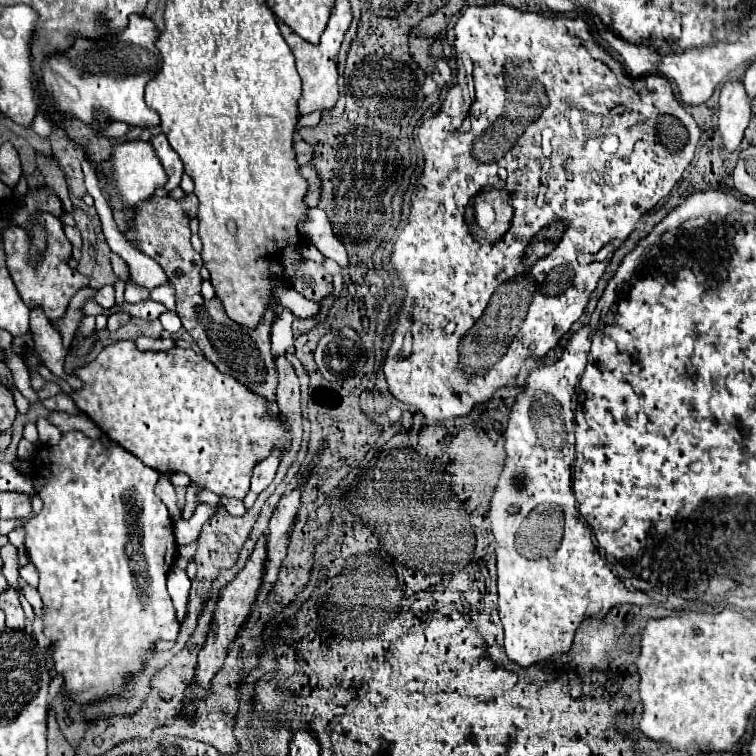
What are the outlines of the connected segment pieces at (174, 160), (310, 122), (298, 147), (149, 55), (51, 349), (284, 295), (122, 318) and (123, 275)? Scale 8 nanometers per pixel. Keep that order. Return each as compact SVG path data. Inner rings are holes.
M164 132L150 136L148 142L154 146L154 152L156 152L160 164L162 164L164 170L166 170L166 176L168 176L166 190L174 190L174 188L180 184L180 178L182 178L182 174L184 174L182 160L178 160L176 152L170 148L170 144L168 144Z
M314 111L307 115L301 115L297 123L297 128L315 126L320 122L322 116L323 112L320 111Z
M294 142L294 152L296 152L296 162L298 166L304 166L312 160L312 146L306 142Z
M132 14L128 20L128 26L118 34L106 34L96 40L76 36L74 44L64 52L64 56L54 54L44 60L40 74L32 74L32 86L42 98L50 100L54 108L58 108L64 114L70 114L72 118L84 124L100 122L96 120L100 116L104 122L126 122L128 126L138 126L148 130L156 128L158 114L152 112L144 102L144 88L158 74L158 68L160 68L160 56L154 46L156 36L158 34L154 30L152 20L140 14Z
M34 306L30 310L30 328L34 330L34 338L36 338L36 344L34 344L34 350L38 352L38 356L42 358L42 362L46 364L46 368L58 376L58 378L64 378L66 372L62 368L64 364L64 356L66 356L66 350L62 346L62 338L60 334L52 328L50 320L44 316L42 308Z
M276 282L274 284L274 296L276 300L288 308L294 316L298 318L308 318L308 316L314 316L318 312L318 302L312 302L312 300L306 300L302 294L298 294L294 288L290 288L288 284L282 284L282 282Z
M126 312L112 314L112 316L108 318L108 330L118 330L120 326L128 324L130 320L132 320L132 316L130 316L130 314L126 314Z
M113 252L110 254L111 265L114 273L120 279L128 279L129 278L129 268L127 264L122 260L118 255Z

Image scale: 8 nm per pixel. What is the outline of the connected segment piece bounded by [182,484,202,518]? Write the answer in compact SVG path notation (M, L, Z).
M190 484L190 486L186 488L186 506L184 506L184 510L182 510L182 518L190 518L190 516L192 516L194 508L200 504L200 500L198 500L198 494L200 494L200 492L202 492L202 490L196 488L194 484Z

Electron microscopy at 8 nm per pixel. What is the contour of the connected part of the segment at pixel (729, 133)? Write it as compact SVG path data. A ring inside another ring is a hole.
M728 80L720 92L720 114L718 132L724 142L726 152L734 152L744 136L750 122L750 100L744 92L742 82Z

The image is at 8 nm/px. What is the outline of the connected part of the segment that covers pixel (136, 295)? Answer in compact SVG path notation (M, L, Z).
M128 280L128 282L126 282L124 300L126 300L126 302L142 302L142 300L148 300L148 290L142 288L142 286L136 286L136 284L132 284L132 282Z

